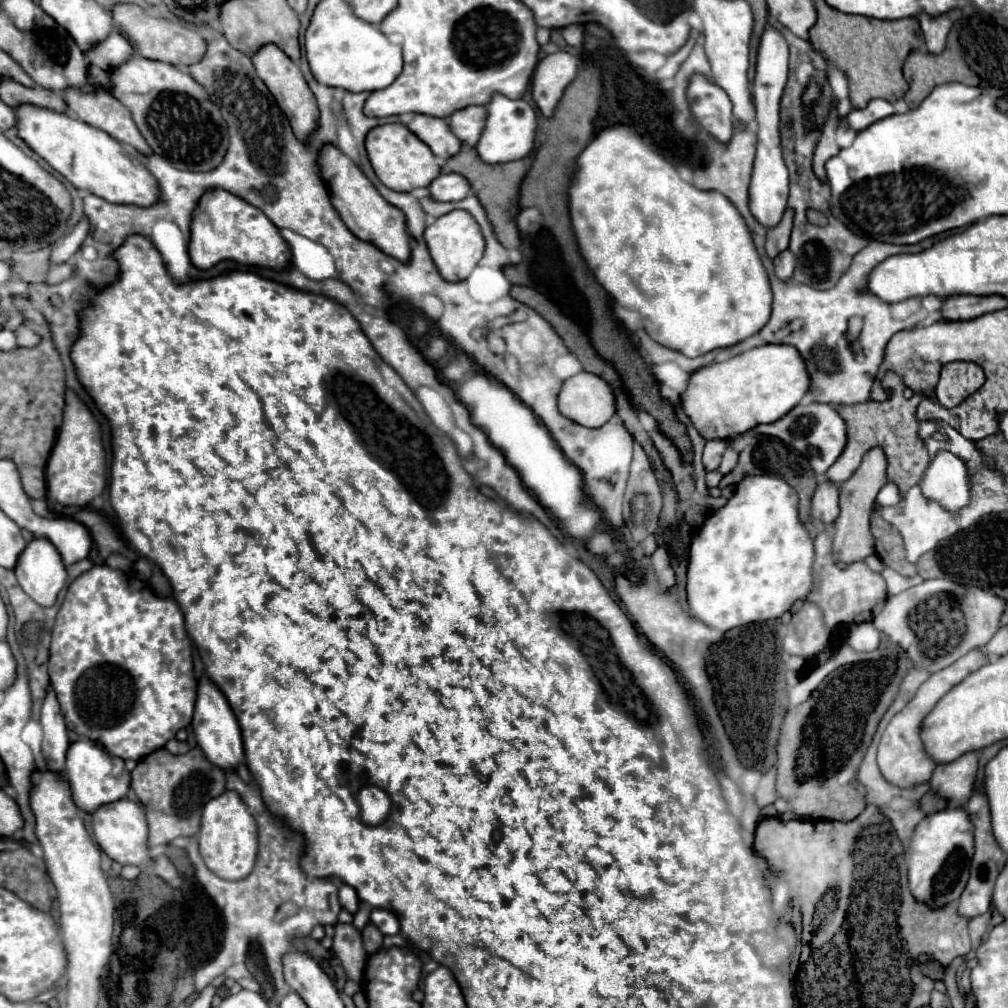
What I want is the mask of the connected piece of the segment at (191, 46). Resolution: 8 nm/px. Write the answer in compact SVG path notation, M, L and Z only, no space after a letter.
M118 4L112 16L114 26L130 40L134 50L148 60L160 60L174 66L192 66L192 62L200 62L200 58L204 58L204 46L206 46L204 36L196 28L190 28L188 24L182 22L172 24L160 18L152 18L136 4Z

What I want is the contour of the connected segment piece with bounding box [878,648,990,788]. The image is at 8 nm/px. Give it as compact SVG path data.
M970 650L964 658L956 660L952 666L934 672L916 692L916 696L906 704L906 708L902 712L898 712L892 722L888 724L888 728L882 734L880 746L878 746L878 766L884 774L884 778L900 788L910 788L922 782L928 782L932 776L932 770L936 768L936 762L932 758L928 758L928 752L924 750L922 738L920 738L920 728L922 728L922 720L928 716L928 712L936 706L936 702L948 692L952 690L956 684L960 684L968 674L972 674L974 670L978 670L980 666L984 666L986 662L990 662L990 658L980 650Z

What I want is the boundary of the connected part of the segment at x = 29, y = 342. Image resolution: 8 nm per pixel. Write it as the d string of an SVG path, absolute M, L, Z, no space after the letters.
M24 326L16 330L16 338L18 338L18 344L24 346L24 348L34 348L34 346L38 346L40 340L42 340L36 332L32 332L30 328L24 328Z

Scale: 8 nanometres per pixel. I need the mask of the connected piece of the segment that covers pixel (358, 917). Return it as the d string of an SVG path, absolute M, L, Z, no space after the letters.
M360 902L360 906L358 906L358 910L356 910L356 914L354 914L354 926L358 928L358 930L362 930L366 924L368 924L368 914L370 914L370 908L364 904L364 902Z

